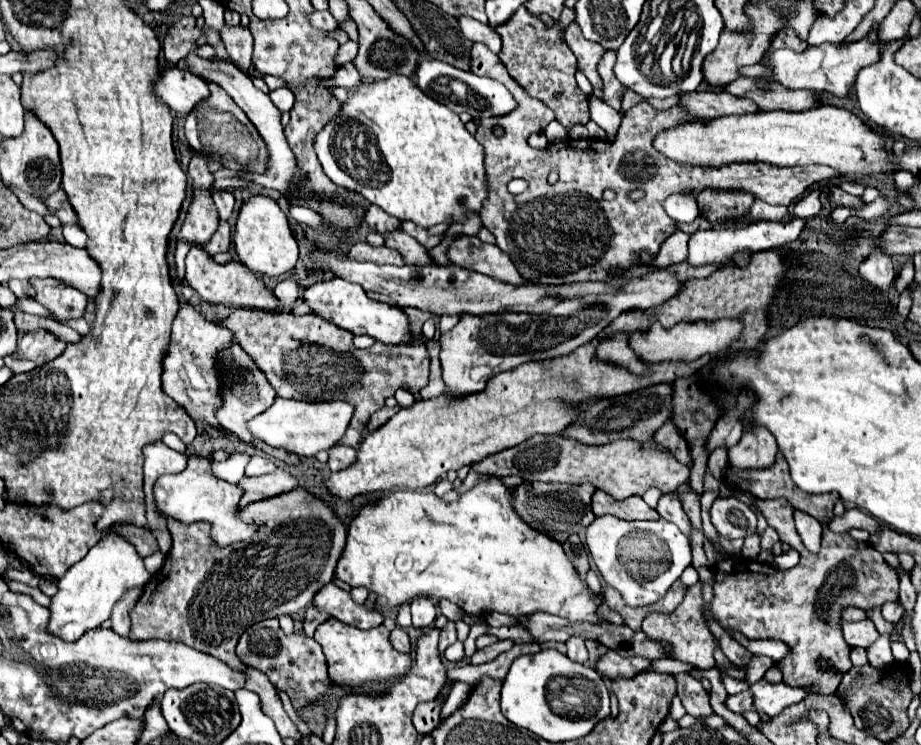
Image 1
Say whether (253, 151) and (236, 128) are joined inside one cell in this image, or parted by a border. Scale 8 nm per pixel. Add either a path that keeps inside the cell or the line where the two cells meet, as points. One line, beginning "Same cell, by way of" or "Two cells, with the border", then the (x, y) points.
Same cell, by way of (246, 137)

